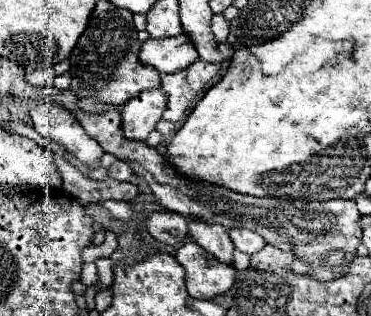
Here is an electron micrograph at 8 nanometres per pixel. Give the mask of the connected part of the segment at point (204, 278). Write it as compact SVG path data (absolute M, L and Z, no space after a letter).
M195 242L183 244L175 258L185 268L187 290L193 298L211 300L217 294L225 294L235 282L235 266L219 262Z

